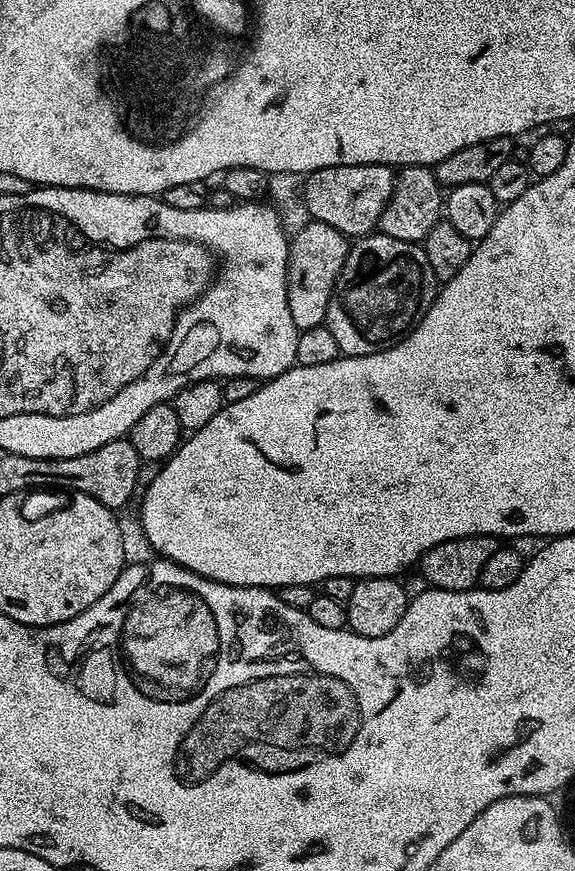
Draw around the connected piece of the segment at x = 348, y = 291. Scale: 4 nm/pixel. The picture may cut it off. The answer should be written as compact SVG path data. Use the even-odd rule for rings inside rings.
M383 234L361 236L348 249L348 257L328 303L326 326L330 334L334 334L344 356L365 356L381 352L412 331L434 302L437 291L438 281L434 278L430 262L426 262L426 254L419 243L402 242Z

